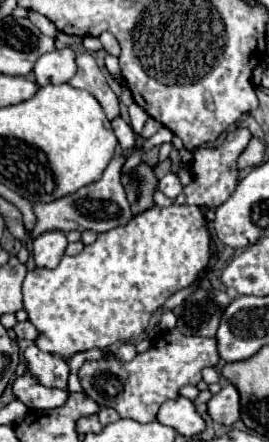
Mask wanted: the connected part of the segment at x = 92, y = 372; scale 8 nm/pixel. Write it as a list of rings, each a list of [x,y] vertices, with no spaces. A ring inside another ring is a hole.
[[[177,327],[161,333],[153,347],[145,353],[139,353],[133,361],[121,361],[107,353],[105,359],[85,361],[79,369],[79,379],[83,391],[101,407],[111,407],[119,413],[119,417],[129,417],[139,423],[149,423],[157,417],[159,407],[167,399],[179,397],[179,389],[183,385],[197,385],[203,377],[201,371],[205,367],[215,367],[219,361],[217,339],[215,337],[199,337],[199,335],[183,335]]]

